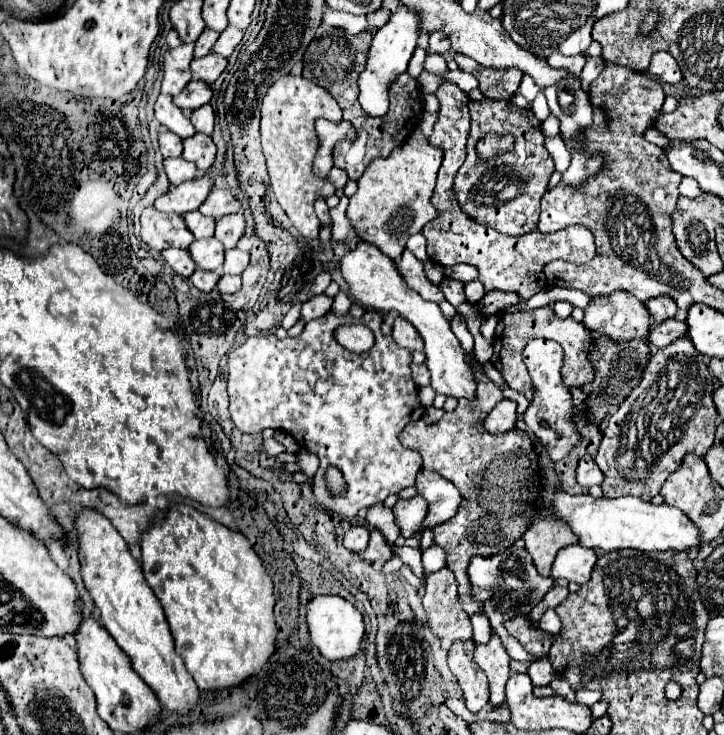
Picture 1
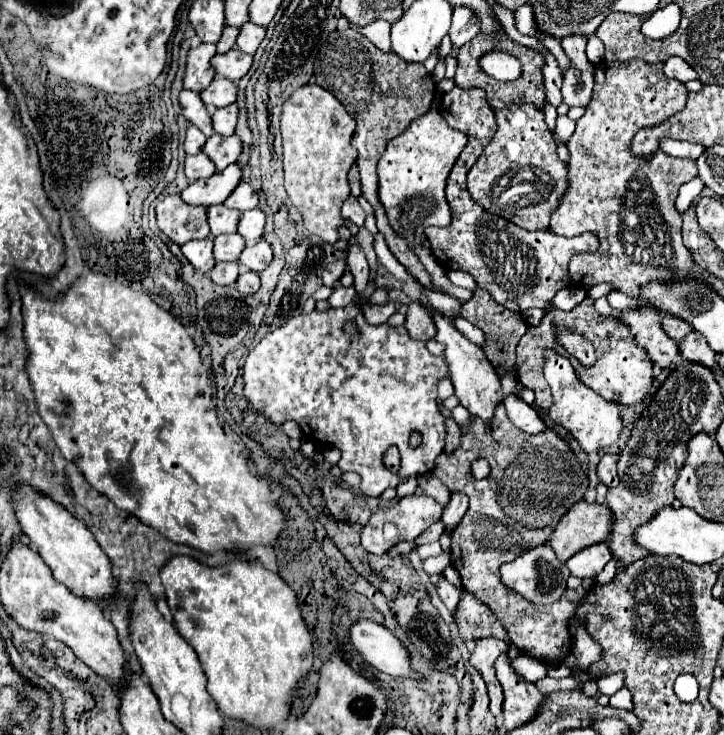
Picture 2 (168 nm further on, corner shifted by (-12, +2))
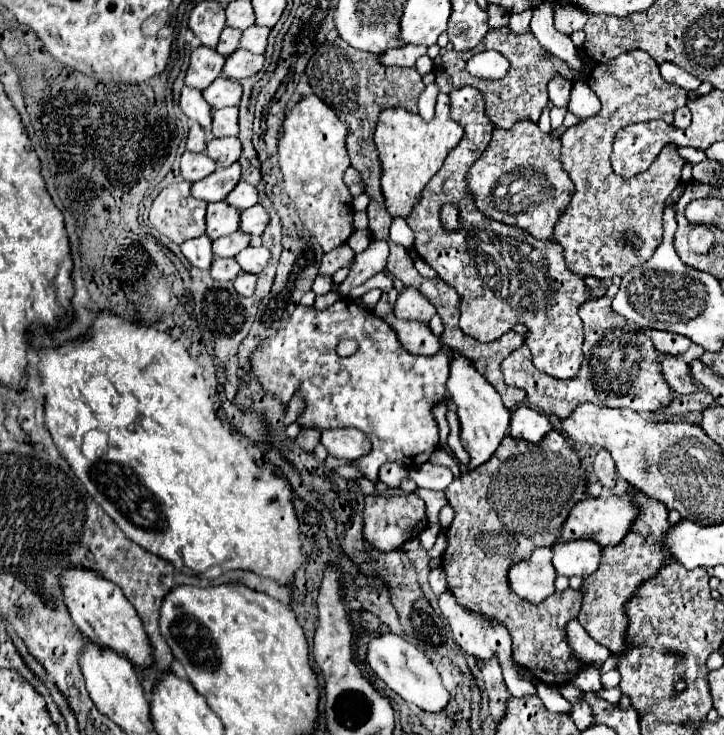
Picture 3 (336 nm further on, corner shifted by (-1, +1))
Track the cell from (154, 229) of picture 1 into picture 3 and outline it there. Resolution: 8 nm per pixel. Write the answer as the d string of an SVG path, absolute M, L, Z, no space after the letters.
M191 182L169 184L153 202L149 222L175 244L205 234L207 202L193 200L189 194Z

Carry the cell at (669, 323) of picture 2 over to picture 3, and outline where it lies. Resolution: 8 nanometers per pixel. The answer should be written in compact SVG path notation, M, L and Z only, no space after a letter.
M651 330L651 340L659 352L673 354L673 356L683 354L691 346L689 338L673 332L663 332L663 330Z

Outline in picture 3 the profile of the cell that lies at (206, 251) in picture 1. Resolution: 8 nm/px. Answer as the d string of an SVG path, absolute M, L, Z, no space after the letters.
M237 230L237 232L229 234L229 236L213 240L213 256L231 258L231 256L239 254L247 246L249 246L249 234L243 234L243 232Z

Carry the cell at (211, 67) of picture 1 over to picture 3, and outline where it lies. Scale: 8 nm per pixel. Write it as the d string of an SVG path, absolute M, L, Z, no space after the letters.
M235 50L233 54L229 54L225 58L225 64L223 64L223 70L221 70L221 76L225 78L231 78L231 80L243 80L243 78L249 78L253 76L255 72L261 70L263 66L263 56L257 56L257 54L251 54L247 50Z

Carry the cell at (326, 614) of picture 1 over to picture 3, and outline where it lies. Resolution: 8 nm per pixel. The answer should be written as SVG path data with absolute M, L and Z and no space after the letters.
M381 634L381 636L373 638L367 644L365 658L367 658L367 664L371 666L371 670L393 692L397 692L405 702L411 702L425 712L439 712L447 706L449 692L443 686L443 682L439 678L439 672L435 670L435 666L431 664L431 660L425 654L415 654L415 646L405 642L403 638L399 638L395 634Z

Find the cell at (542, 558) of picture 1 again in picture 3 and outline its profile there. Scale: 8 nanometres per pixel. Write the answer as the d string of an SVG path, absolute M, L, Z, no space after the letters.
M607 496L607 498L585 498L573 506L567 520L563 522L559 530L557 542L573 542L573 540L593 540L601 546L617 544L625 536L625 530L633 524L633 518L637 516L635 502L629 496Z

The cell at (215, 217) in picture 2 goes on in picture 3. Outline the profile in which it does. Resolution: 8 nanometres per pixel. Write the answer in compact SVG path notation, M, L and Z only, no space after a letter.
M213 202L207 206L207 236L211 240L229 236L239 230L239 212L227 202Z

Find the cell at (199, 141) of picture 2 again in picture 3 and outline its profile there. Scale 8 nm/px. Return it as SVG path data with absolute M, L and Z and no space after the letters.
M193 124L193 126L189 128L189 136L187 136L185 148L187 148L189 152L203 152L203 150L205 150L205 136L203 136L201 126Z

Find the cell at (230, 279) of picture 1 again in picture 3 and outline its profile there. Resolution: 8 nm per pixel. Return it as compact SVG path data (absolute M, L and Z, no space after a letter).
M241 272L237 280L233 280L233 288L237 290L237 294L241 296L251 296L255 292L255 282L257 282L257 276L255 274L247 274L247 272Z

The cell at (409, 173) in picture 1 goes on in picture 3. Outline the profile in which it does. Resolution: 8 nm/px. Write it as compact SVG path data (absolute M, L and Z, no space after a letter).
M443 92L439 94L439 102L435 106L435 116L431 122L425 122L419 114L411 114L405 108L387 108L381 112L379 122L377 122L377 132L375 132L375 146L377 146L379 162L381 162L381 192L385 196L387 212L393 218L397 218L397 216L409 218L415 204L421 200L421 190L443 166L443 160L459 144L461 136L463 136L463 128L455 120L449 118L449 96Z

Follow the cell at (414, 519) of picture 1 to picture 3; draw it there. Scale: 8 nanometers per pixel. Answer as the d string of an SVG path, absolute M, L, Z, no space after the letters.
M393 494L393 496L365 496L365 510L363 510L363 540L379 550L389 552L399 548L403 542L417 536L427 526L425 516L425 502L417 494Z

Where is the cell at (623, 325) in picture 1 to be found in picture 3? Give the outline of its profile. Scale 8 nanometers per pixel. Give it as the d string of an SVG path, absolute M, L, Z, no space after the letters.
M693 343L690 348L680 356L659 354L661 374L663 374L665 382L667 382L677 394L689 394L689 392L695 390L695 386L693 386L693 382L691 382L691 378L689 378L689 364L695 358L700 358L703 353L703 348Z

